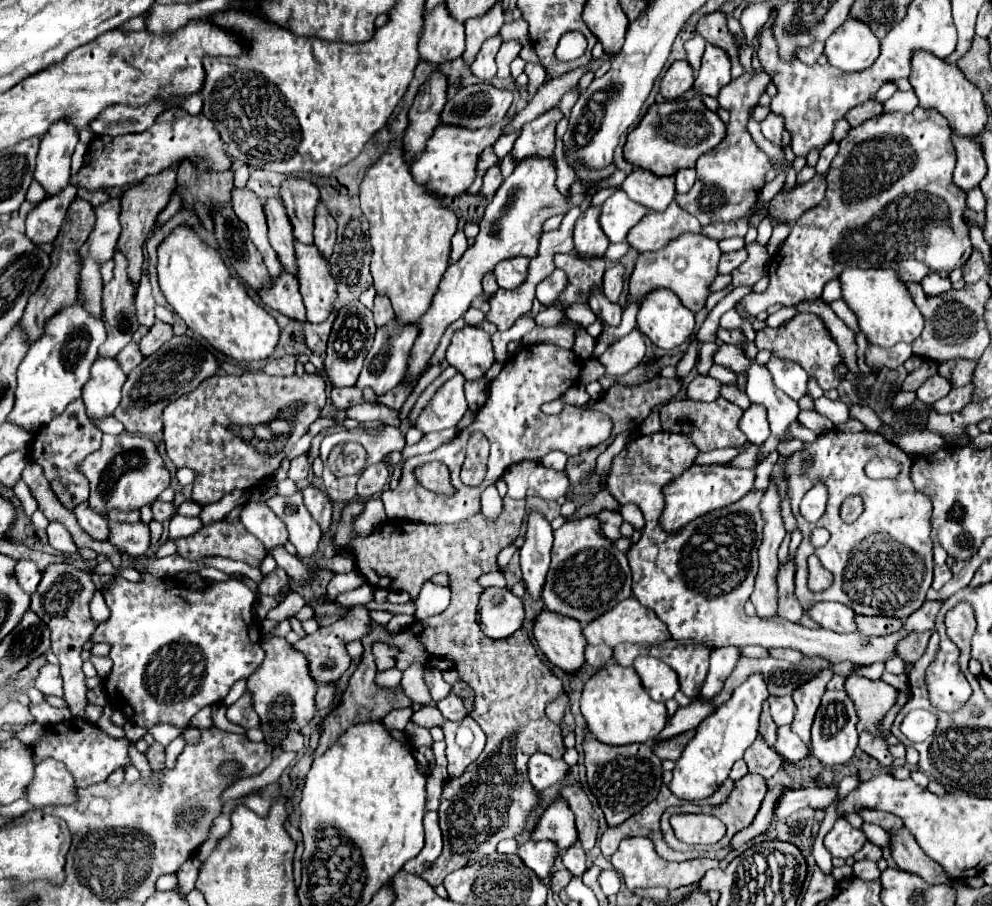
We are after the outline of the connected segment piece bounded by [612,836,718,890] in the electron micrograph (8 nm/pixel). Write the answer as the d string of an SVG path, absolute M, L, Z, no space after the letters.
M624 838L616 850L616 854L612 856L612 866L624 874L624 884L628 888L654 888L654 886L664 886L668 890L680 888L680 886L690 886L702 880L702 876L712 870L718 868L718 860L708 860L708 858L696 858L696 860L686 860L686 862L666 862L662 860L650 838Z

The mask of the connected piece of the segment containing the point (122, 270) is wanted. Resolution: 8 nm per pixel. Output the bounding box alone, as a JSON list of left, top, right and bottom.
[98,250,140,356]

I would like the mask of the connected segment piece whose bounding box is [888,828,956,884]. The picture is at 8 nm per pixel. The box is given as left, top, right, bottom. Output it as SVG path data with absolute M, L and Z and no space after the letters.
M906 828L888 830L888 836L890 836L890 854L898 868L906 872L914 872L930 884L932 882L934 884L956 884L954 880L946 880L946 876L942 876L942 868L938 868L938 864L934 864L930 858L924 856L914 836Z

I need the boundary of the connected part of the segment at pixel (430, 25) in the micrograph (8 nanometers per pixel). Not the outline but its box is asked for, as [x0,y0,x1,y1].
[418,4,464,66]

